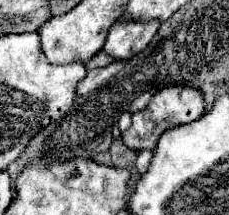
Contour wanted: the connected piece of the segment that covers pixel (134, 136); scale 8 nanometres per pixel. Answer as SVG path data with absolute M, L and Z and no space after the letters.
M173 85L173 87L165 87L161 91L157 91L149 105L137 113L133 113L133 123L127 131L123 131L123 143L129 149L135 151L143 151L143 149L155 149L155 143L159 139L159 135L165 129L183 125L183 123L191 123L195 119L199 119L205 113L205 103L203 103L203 95L197 89L191 87L181 87L181 85Z

